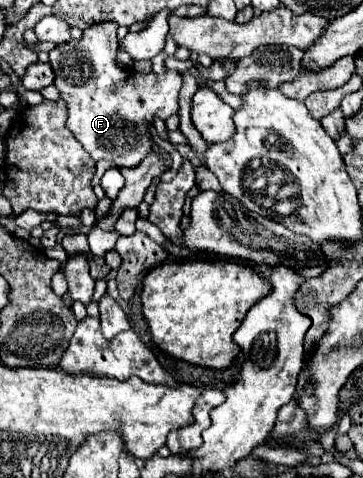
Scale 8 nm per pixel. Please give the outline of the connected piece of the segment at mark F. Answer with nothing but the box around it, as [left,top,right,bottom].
[50,22,182,166]

